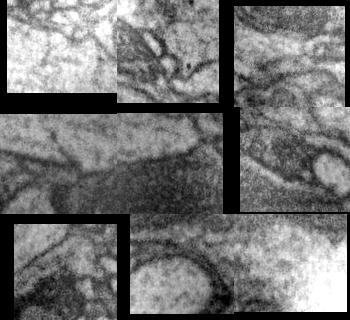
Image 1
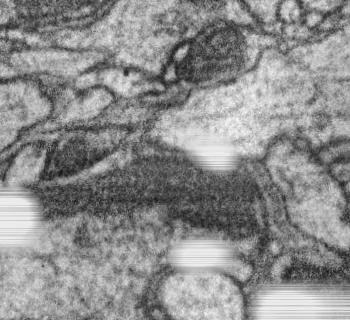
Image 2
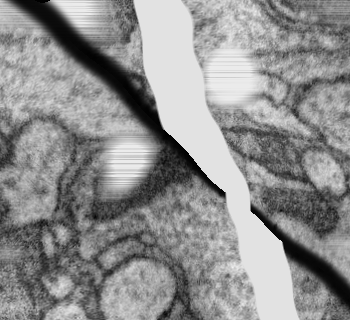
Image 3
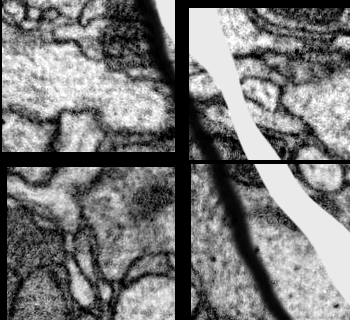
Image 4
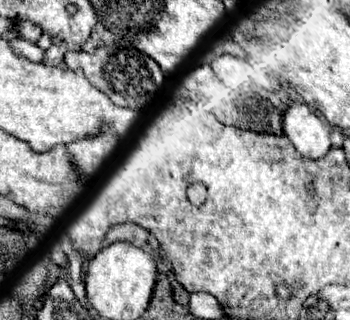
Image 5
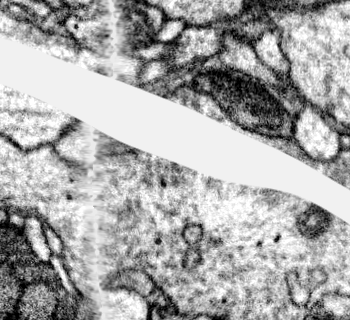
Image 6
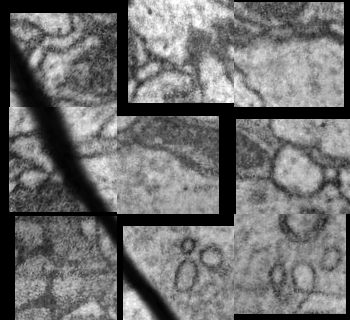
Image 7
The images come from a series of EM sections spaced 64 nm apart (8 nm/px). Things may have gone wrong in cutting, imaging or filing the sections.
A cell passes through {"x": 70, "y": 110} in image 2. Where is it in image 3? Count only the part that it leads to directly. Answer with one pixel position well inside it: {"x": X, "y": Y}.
{"x": 262, "y": 111}

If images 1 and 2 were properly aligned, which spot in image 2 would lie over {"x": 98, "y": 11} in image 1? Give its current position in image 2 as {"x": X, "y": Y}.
{"x": 257, "y": 25}

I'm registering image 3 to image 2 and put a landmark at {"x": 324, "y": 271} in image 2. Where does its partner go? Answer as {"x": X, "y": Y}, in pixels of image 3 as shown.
{"x": 6, "y": 265}

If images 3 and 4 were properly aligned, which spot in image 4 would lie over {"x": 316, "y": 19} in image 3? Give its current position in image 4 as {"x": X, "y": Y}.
{"x": 298, "y": 26}

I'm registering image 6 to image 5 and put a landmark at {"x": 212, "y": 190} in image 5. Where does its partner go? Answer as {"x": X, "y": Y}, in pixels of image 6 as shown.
{"x": 208, "y": 229}

